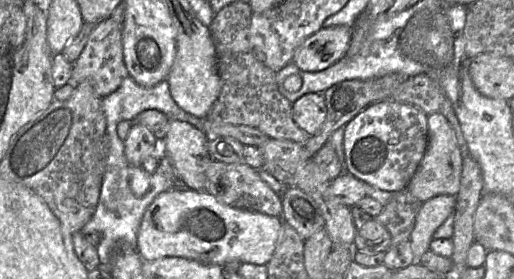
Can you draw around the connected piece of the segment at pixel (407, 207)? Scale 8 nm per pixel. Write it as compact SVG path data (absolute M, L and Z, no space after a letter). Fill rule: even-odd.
M407 189L393 192L391 200L383 206L381 212L372 216L357 206L350 208L351 219L355 228L353 248L365 253L385 253L392 247L410 241L417 213L423 202L414 198ZM368 221L377 221L389 232L390 238L379 244L365 240L359 234L361 226Z

